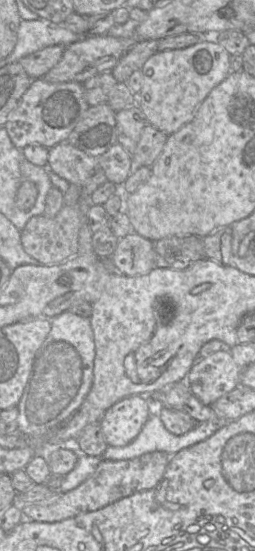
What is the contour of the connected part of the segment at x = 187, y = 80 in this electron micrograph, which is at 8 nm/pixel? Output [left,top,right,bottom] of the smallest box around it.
[137,37,230,135]

